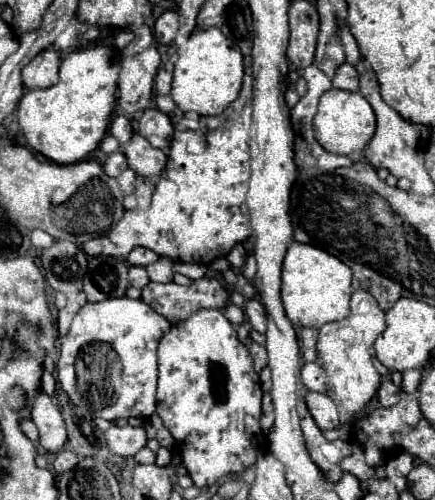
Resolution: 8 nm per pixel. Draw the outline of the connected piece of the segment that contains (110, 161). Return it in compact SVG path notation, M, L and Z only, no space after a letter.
M122 151L108 153L108 157L106 157L106 161L104 161L104 171L106 171L106 175L116 177L124 167L126 167L126 159L124 159Z

